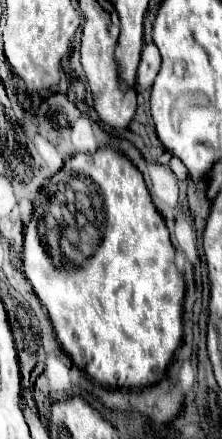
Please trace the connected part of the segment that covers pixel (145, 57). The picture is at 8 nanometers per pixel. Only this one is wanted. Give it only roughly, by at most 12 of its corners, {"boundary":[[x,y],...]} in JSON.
{"boundary":[[155,43],[145,45],[137,81],[151,87],[161,67]]}

